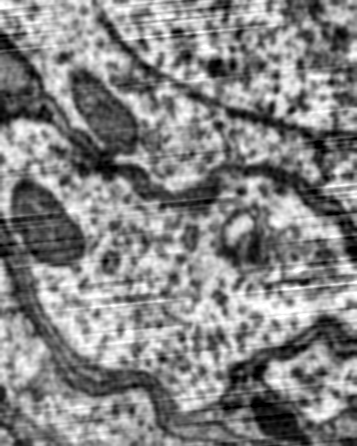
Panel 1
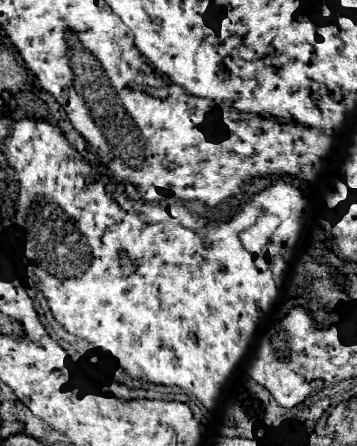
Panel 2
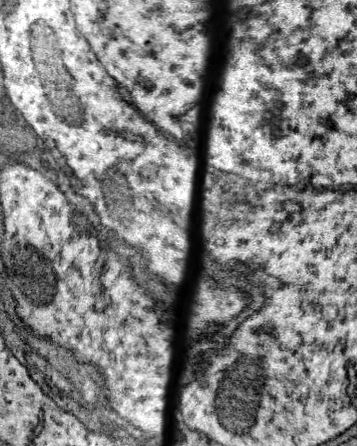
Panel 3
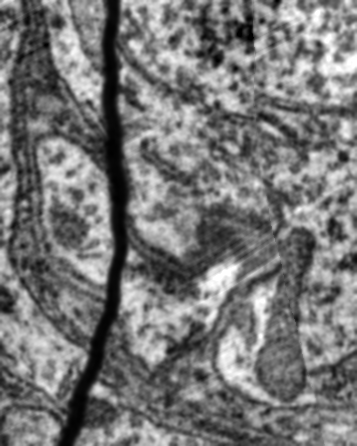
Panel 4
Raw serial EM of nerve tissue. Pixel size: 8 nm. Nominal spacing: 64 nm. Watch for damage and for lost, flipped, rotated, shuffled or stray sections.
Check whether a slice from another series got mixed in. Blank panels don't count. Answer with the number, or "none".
none

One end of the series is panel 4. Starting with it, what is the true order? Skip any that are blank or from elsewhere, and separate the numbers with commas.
4, 3, 2, 1

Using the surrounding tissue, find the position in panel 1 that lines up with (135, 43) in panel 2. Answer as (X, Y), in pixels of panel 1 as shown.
(123, 45)

